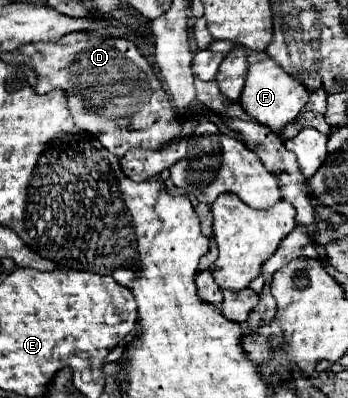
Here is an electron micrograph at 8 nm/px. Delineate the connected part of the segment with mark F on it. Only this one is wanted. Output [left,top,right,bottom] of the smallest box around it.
[239,61,309,135]

